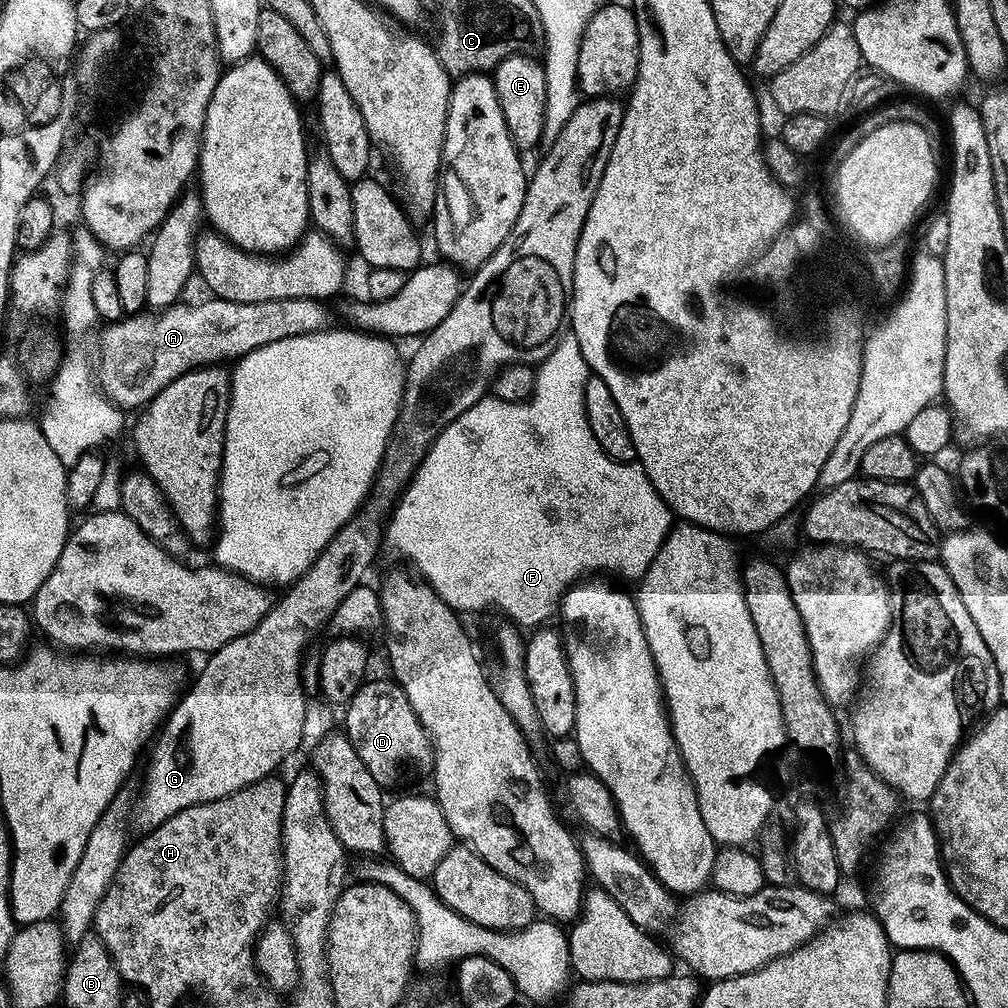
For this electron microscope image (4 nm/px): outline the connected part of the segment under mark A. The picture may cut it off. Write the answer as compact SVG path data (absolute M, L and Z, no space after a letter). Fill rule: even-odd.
M310 297L232 302L207 298L201 304L177 302L155 314L128 314L101 331L100 390L121 410L143 409L174 378L205 366L220 366L282 338L323 332L332 316L327 303ZM152 315L152 316L148 316ZM108 328L108 329L106 329Z

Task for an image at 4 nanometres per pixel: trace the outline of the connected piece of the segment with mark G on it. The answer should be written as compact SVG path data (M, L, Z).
M612 94L594 96L585 99L574 110L574 114L570 114L570 118L566 124L562 126L560 133L551 137L549 144L552 145L549 146L548 153L541 158L540 165L536 168L536 173L531 173L528 188L524 191L522 210L514 222L514 226L510 230L509 236L496 250L494 250L492 254L490 254L490 258L485 261L483 265L471 273L472 281L470 281L469 284L467 281L467 283L463 285L460 297L454 302L450 314L446 318L442 318L440 325L433 328L431 332L427 333L427 335L419 341L421 344L417 346L416 353L412 356L412 361L407 361L406 364L404 400L400 403L400 417L396 419L396 431L388 445L388 449L384 451L384 460L380 463L380 471L376 474L376 482L372 485L371 493L368 499L364 501L360 511L349 520L346 526L342 526L342 530L338 530L338 534L334 534L334 538L326 547L324 547L322 554L316 556L316 561L300 575L299 580L295 581L295 583L285 591L289 592L286 593L281 600L277 599L275 603L273 603L272 609L270 609L270 611L267 612L257 624L251 625L251 627L245 630L241 636L234 638L230 642L226 642L222 647L216 649L215 652L211 653L211 655L205 659L208 661L205 662L204 669L200 672L200 677L193 682L192 689L190 689L189 692L187 689L187 691L177 699L172 711L168 713L166 719L163 721L162 727L159 729L154 743L151 745L151 748L153 748L152 753L148 756L148 769L144 772L144 785L141 786L140 792L138 788L138 795L135 797L132 806L130 824L135 831L136 828L140 831L138 833L147 834L154 831L156 827L162 826L162 822L166 822L166 818L174 818L174 814L178 814L190 806L198 806L199 804L205 804L206 802L214 802L218 798L226 798L238 790L250 787L254 782L269 779L269 777L279 769L281 761L292 751L301 747L303 738L303 716L306 714L306 697L303 692L302 682L300 681L300 667L301 661L306 655L308 639L310 639L324 623L327 625L329 621L331 621L332 616L335 614L335 610L337 610L342 600L346 598L352 590L362 584L362 581L365 579L363 576L367 574L368 567L371 566L372 559L376 556L376 551L378 551L379 548L382 548L382 529L385 527L386 521L400 493L404 491L408 481L411 480L412 475L416 473L416 468L422 461L424 461L425 456L428 455L428 450L432 447L433 442L438 438L440 431L446 427L447 424L458 419L466 410L470 410L470 406L474 406L479 402L479 400L485 399L486 393L490 388L490 381L492 377L500 371L500 369L507 366L507 364L539 365L540 361L547 358L547 356L558 346L558 342L562 335L560 322L563 318L565 321L566 315L570 310L572 275L574 274L574 258L576 257L578 238L580 237L580 231L584 225L584 219L590 208L590 202L596 193L596 187L600 184L600 179L604 173L604 167L608 161L609 150L612 147L613 133L610 131L610 128L608 132L608 123L610 123L611 120L612 123L618 122L624 117L624 104L621 103L621 101L618 102L616 100L619 99Z

